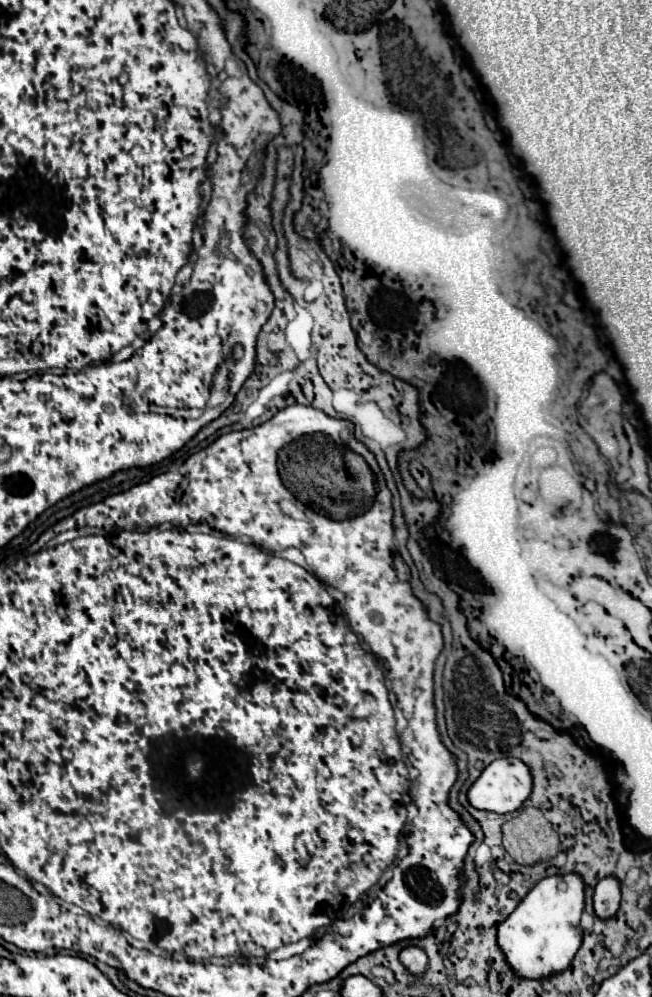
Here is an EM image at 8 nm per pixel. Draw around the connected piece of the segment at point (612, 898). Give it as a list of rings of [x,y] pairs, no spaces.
[[[613,876],[603,878],[593,894],[593,908],[595,914],[601,920],[609,920],[617,910],[619,910],[619,900],[621,900],[621,888],[619,888],[619,880],[615,880]]]

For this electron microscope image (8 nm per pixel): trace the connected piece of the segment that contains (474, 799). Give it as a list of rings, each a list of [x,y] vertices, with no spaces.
[[[501,758],[491,762],[481,776],[473,782],[473,786],[467,792],[467,800],[473,808],[477,810],[487,810],[487,812],[497,812],[497,814],[509,814],[521,808],[521,804],[529,798],[533,786],[533,778],[529,768],[517,760],[517,758]]]

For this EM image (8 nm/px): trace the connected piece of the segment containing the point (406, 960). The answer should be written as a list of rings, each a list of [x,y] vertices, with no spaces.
[[[407,946],[399,952],[399,960],[411,974],[421,974],[427,970],[427,954],[417,946]]]

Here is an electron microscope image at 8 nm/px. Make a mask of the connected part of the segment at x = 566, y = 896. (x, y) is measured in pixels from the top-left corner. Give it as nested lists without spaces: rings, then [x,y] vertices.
[[[577,874],[543,878],[499,926],[497,944],[513,974],[517,978],[541,980],[567,970],[583,940],[583,930],[579,926],[583,908],[583,880]]]

